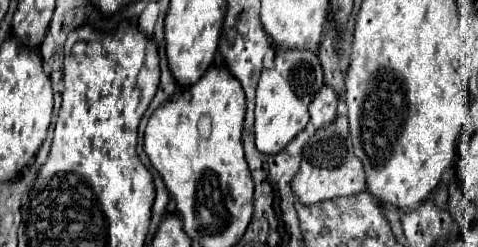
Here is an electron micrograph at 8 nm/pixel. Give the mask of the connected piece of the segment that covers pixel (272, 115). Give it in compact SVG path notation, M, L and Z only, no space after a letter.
M277 51L271 69L259 77L255 99L255 147L265 155L277 155L309 123L309 103L323 87L323 67L313 51Z

